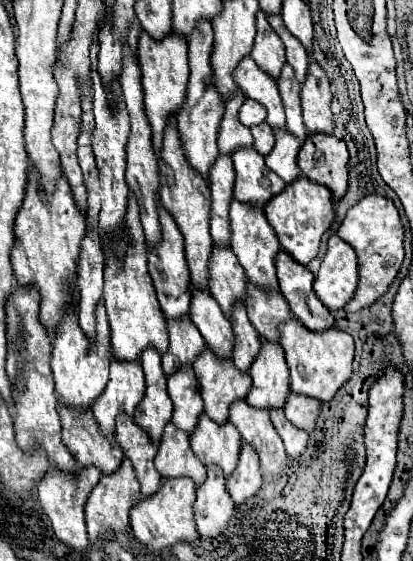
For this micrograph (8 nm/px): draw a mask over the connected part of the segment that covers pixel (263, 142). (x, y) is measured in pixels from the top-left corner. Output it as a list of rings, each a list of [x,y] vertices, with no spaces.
[[[260,123],[252,127],[252,135],[254,135],[254,149],[260,155],[268,155],[274,147],[274,131],[270,129],[268,123]]]

